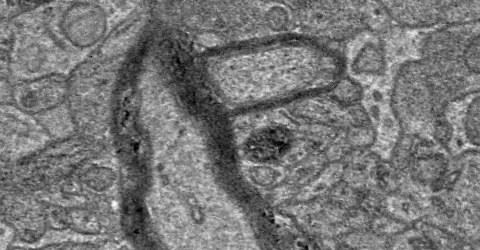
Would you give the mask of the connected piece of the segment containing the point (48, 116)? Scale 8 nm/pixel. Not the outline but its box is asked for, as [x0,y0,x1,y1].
[35,100,76,142]

